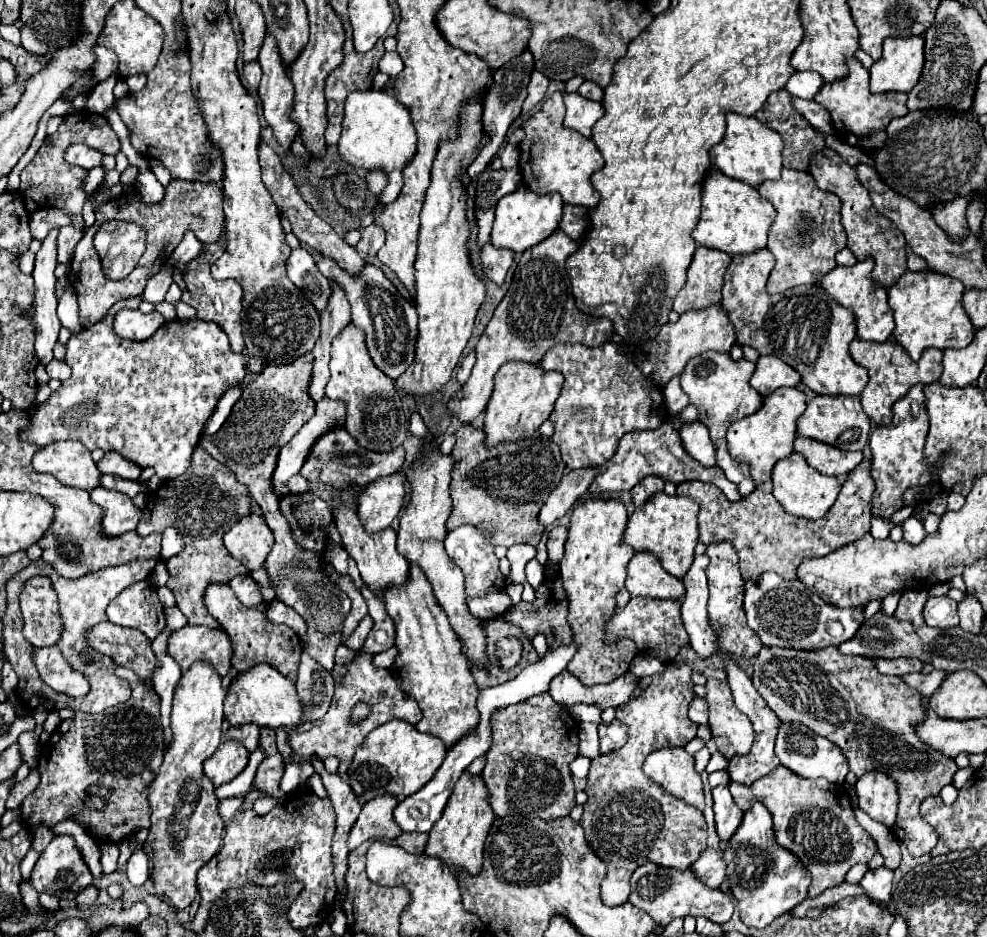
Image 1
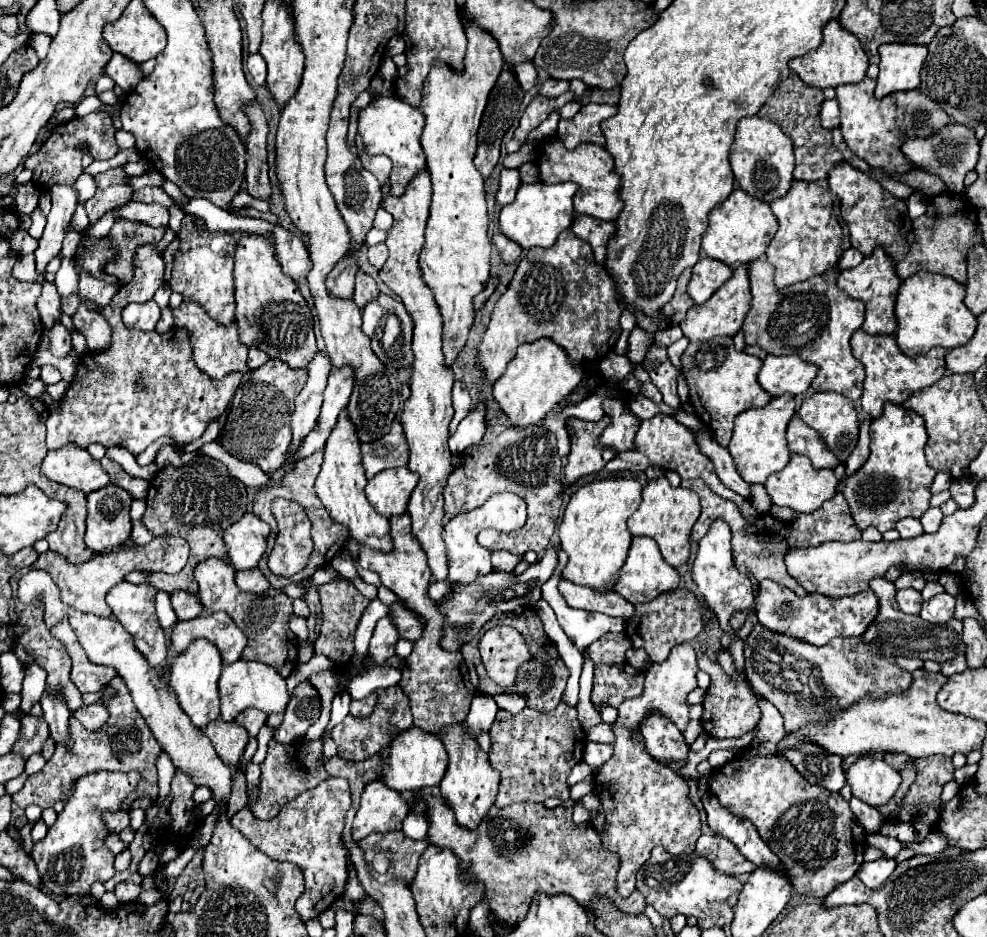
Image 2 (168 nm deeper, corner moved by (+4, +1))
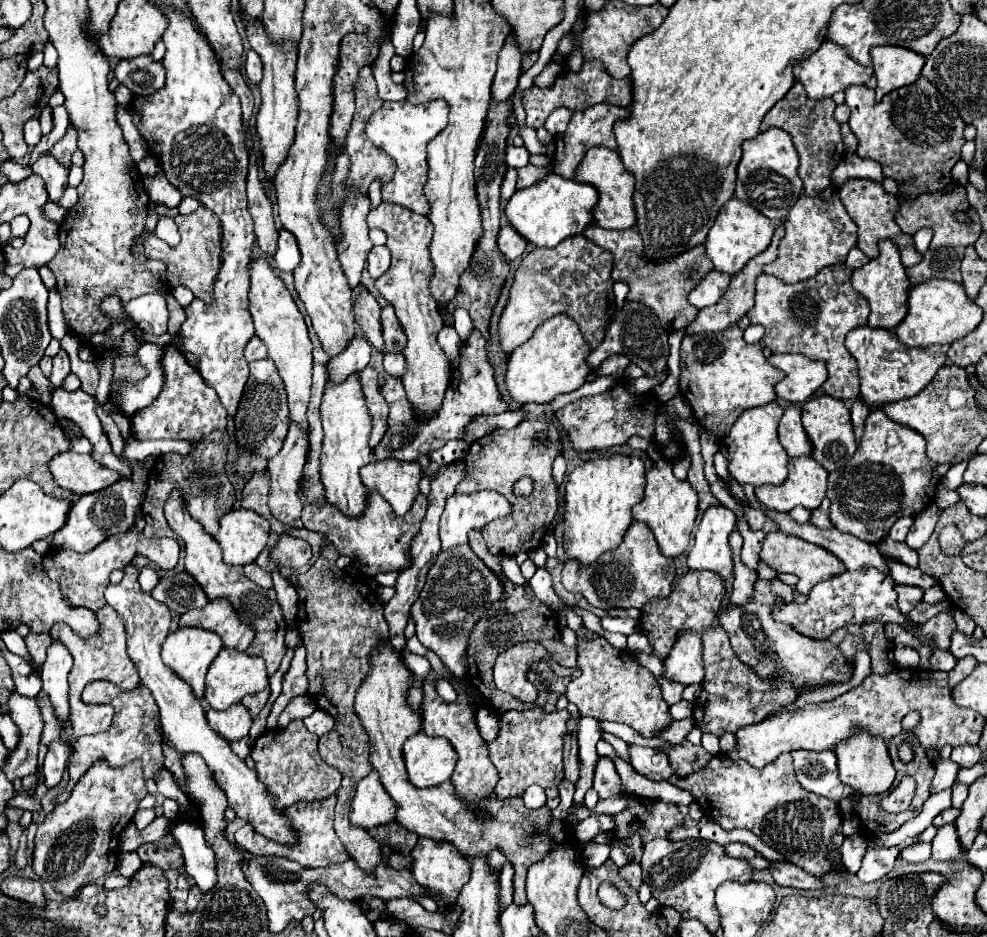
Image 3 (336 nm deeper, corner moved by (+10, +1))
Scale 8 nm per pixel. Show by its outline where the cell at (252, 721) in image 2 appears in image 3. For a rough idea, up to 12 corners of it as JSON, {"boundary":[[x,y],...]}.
{"boundary":[[270,688],[246,696],[242,706],[256,718],[270,698]]}

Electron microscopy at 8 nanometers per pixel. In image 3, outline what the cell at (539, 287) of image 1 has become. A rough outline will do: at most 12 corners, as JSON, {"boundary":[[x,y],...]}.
{"boundary":[[534,248],[498,322],[502,352],[570,316],[590,348],[616,312],[610,252]]}

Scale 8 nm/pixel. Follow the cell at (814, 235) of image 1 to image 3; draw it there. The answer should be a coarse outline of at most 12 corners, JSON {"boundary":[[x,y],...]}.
{"boundary":[[834,188],[788,210],[778,258],[788,284],[844,264],[856,224]]}

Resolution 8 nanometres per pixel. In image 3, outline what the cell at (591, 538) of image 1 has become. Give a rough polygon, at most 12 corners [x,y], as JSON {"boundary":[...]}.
{"boundary":[[644,462],[576,466],[554,526],[558,560],[590,566],[622,544]]}

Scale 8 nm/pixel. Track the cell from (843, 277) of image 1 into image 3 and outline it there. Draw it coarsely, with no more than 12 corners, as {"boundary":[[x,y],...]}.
{"boundary":[[880,240],[878,258],[850,276],[870,304],[868,326],[892,330],[906,316],[898,248]]}

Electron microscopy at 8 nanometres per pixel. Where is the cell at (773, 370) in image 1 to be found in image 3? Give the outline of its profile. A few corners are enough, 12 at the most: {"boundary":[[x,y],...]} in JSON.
{"boundary":[[802,354],[770,356],[784,372],[774,386],[804,402],[826,382],[826,366]]}

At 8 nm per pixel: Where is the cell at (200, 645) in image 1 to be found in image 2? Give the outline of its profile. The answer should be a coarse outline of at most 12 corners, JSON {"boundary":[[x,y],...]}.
{"boundary":[[226,612],[176,622],[172,646],[212,640],[224,664],[240,660],[248,642]]}

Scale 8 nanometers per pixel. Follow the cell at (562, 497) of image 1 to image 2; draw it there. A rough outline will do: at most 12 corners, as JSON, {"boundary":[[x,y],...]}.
{"boundary":[[608,416],[566,418],[572,452],[564,488],[598,472],[618,452],[600,444]]}

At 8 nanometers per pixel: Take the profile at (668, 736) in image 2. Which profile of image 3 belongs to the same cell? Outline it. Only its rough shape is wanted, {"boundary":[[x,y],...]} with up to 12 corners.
{"boundary":[[578,640],[582,716],[656,738],[672,724],[660,686],[608,640]]}

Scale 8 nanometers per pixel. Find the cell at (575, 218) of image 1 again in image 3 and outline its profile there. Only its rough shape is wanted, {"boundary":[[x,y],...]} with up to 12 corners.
{"boundary":[[634,228],[586,236],[614,256],[612,280],[646,304],[666,332],[698,310],[686,296],[710,272],[704,246],[668,262],[642,257]]}

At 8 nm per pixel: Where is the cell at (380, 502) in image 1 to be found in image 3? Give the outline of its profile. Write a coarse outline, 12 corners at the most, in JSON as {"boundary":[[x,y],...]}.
{"boundary":[[372,462],[362,484],[398,516],[420,494],[418,462]]}

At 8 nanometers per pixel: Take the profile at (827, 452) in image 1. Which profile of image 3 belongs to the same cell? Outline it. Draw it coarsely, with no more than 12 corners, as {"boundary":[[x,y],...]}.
{"boundary":[[788,406],[778,426],[788,456],[812,456],[800,408]]}

